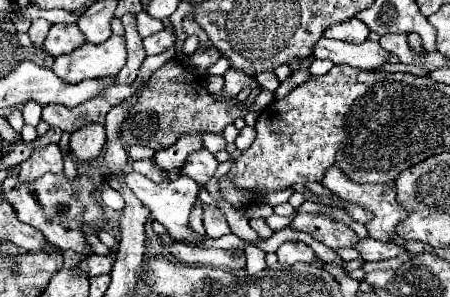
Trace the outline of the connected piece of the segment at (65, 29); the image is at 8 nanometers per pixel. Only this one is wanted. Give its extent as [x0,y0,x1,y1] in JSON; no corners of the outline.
[43,25,85,57]

